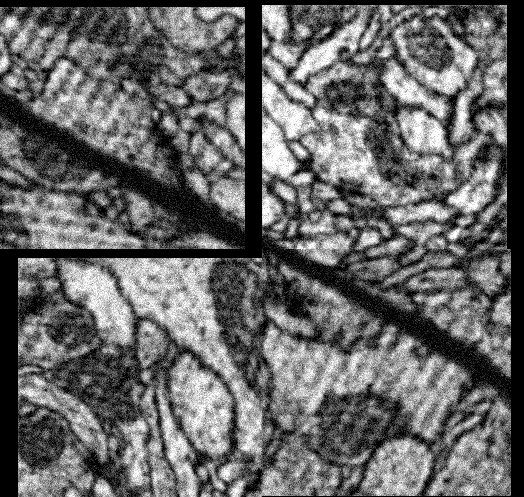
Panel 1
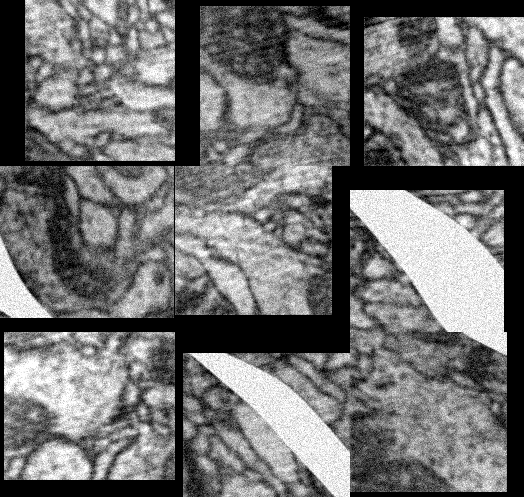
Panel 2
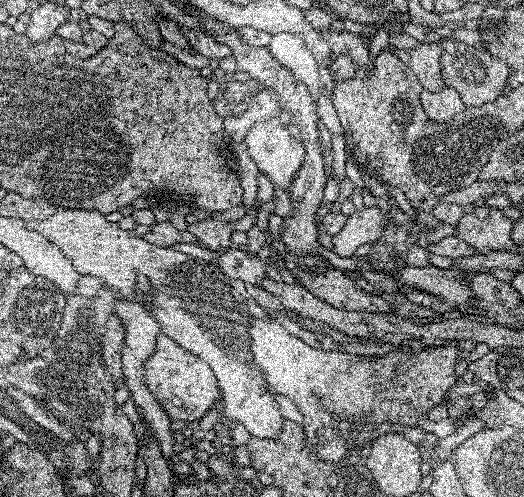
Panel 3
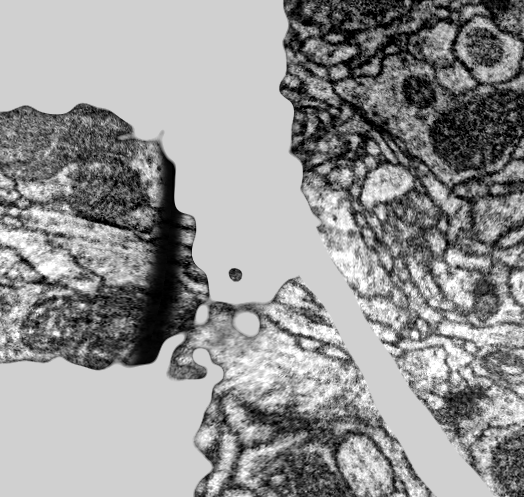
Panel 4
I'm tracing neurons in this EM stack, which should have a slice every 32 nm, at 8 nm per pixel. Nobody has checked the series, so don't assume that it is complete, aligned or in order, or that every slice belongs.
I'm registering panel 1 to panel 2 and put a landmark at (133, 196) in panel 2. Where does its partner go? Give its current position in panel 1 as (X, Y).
(448, 87)

